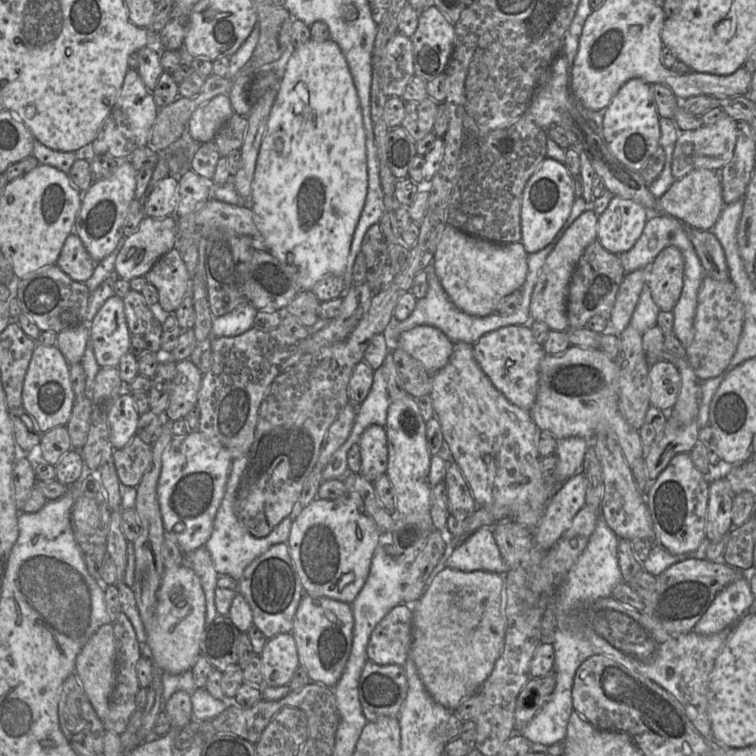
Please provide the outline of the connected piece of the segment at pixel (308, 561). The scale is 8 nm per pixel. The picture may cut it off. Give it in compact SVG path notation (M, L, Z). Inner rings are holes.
M352 497L334 500L316 498L293 519L287 542L305 594L352 604L368 578L372 557L383 542L383 534L376 523L359 509L359 504Z

